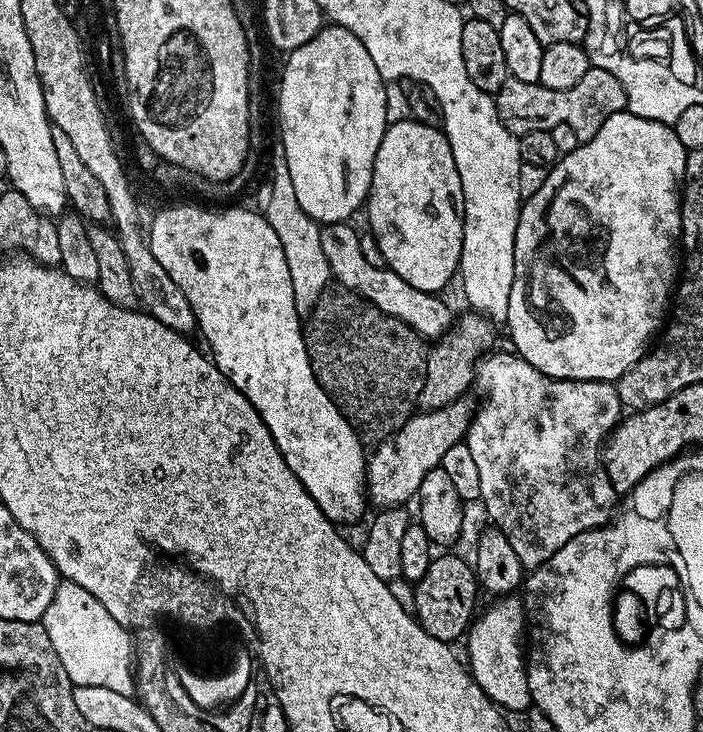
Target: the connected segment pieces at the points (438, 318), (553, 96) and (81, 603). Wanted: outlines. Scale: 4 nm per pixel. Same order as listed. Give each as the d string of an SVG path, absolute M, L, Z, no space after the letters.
M345 222L321 227L322 251L326 254L326 262L330 262L332 280L339 287L357 292L362 298L378 306L378 310L406 322L406 326L410 326L418 335L425 338L443 336L452 327L454 315L452 316L451 310L440 301L441 297L431 292L414 290L414 286L410 286L410 282L402 282L398 274L378 266L370 266L370 262L362 258L361 233L355 232L352 226L351 223Z
M595 66L589 67L578 86L570 86L570 90L550 90L534 82L508 79L494 94L498 118L502 118L502 126L515 136L534 134L534 130L551 132L554 126L565 124L578 134L581 142L594 138L598 130L602 130L602 122L614 114L625 111L628 107L626 90L622 90L622 82L614 78L606 70Z
M60 582L42 623L46 634L50 634L50 646L54 646L73 686L106 686L106 690L127 696L137 691L132 636L122 621L114 618L90 590Z

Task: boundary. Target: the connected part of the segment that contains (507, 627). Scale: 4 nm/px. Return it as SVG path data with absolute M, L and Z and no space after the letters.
M509 594L491 601L493 604L488 609L481 611L475 617L474 623L466 633L468 640L468 656L466 664L470 669L473 680L482 686L482 690L491 698L505 713L527 713L532 704L532 695L528 685L528 670L526 667L526 613L524 602L519 595Z

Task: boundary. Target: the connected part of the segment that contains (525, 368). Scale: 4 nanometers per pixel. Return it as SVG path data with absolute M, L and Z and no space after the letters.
M493 351L479 361L474 384L477 389L480 387L484 391L485 404L481 408L479 405L478 411L473 415L472 425L468 427L466 443L471 456L474 457L475 464L478 466L478 479L482 482L479 503L481 505L484 504L485 510L488 511L488 516L492 519L489 521L499 528L502 534L506 534L514 554L518 554L518 562L522 562L525 570L533 570L543 566L556 551L566 545L566 542L574 538L575 535L600 528L613 519L614 513L618 508L618 503L616 504L618 494L612 489L612 483L608 475L605 472L602 474L590 474L586 480L576 480L576 478L564 474L564 468L566 468L566 458L564 456L566 456L566 452L568 452L568 448L570 448L570 444L572 444L572 440L576 436L588 436L588 440L592 442L592 434L602 434L603 440L607 441L612 429L622 419L622 405L616 393L615 383L606 380L559 380L553 376L542 374L534 366L530 366L530 362L523 360L515 351L507 351Z

